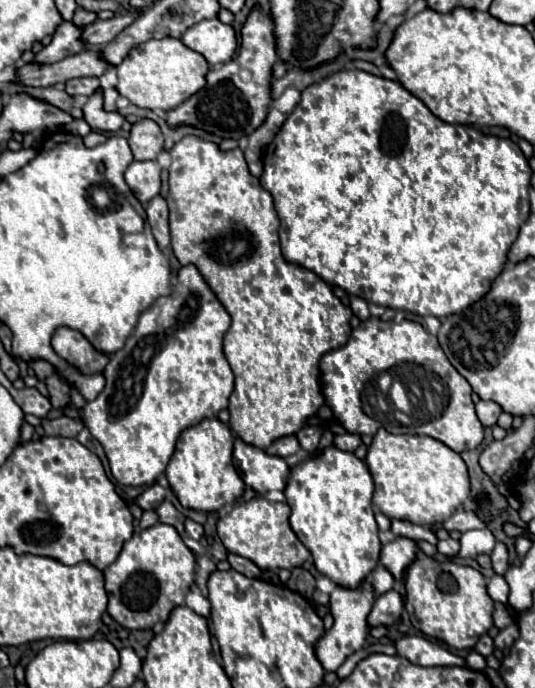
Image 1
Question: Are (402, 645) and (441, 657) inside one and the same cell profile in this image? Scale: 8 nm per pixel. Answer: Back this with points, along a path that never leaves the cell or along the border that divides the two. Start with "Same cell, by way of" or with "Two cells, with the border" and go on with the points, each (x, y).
Same cell, by way of (416, 650), (429, 648)

